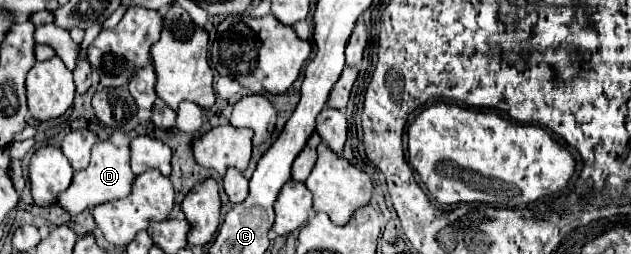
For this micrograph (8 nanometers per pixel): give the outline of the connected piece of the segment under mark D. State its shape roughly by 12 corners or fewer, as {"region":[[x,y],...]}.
{"region":[[96,142],[86,170],[58,196],[70,214],[124,198],[130,148]]}

